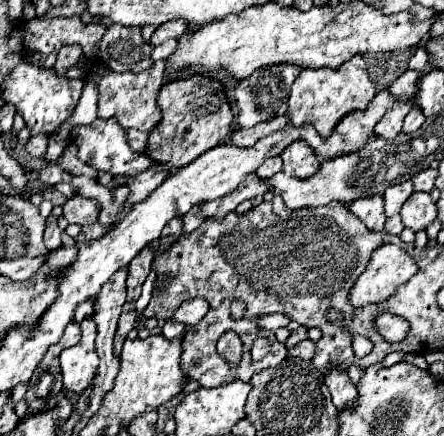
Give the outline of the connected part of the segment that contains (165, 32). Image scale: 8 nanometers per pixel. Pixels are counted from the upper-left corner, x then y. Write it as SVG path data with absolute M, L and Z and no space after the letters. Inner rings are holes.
M175 19L175 21L169 21L169 23L163 23L161 27L157 27L157 31L153 33L151 37L151 43L157 45L157 43L163 43L171 37L181 37L183 31L187 27L187 21L185 19Z

